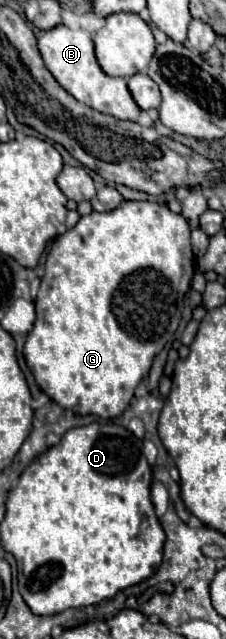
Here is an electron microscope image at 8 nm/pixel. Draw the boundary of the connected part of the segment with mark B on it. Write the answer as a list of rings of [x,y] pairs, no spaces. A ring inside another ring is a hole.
[[[56,25],[54,29],[46,31],[38,39],[38,49],[42,53],[42,59],[48,67],[48,71],[54,75],[54,79],[80,103],[112,115],[116,119],[126,119],[126,121],[136,121],[140,115],[140,107],[130,95],[130,89],[126,85],[124,77],[110,77],[102,71],[102,67],[96,61],[94,55],[94,43],[92,35],[84,29],[68,29],[64,25]]]

